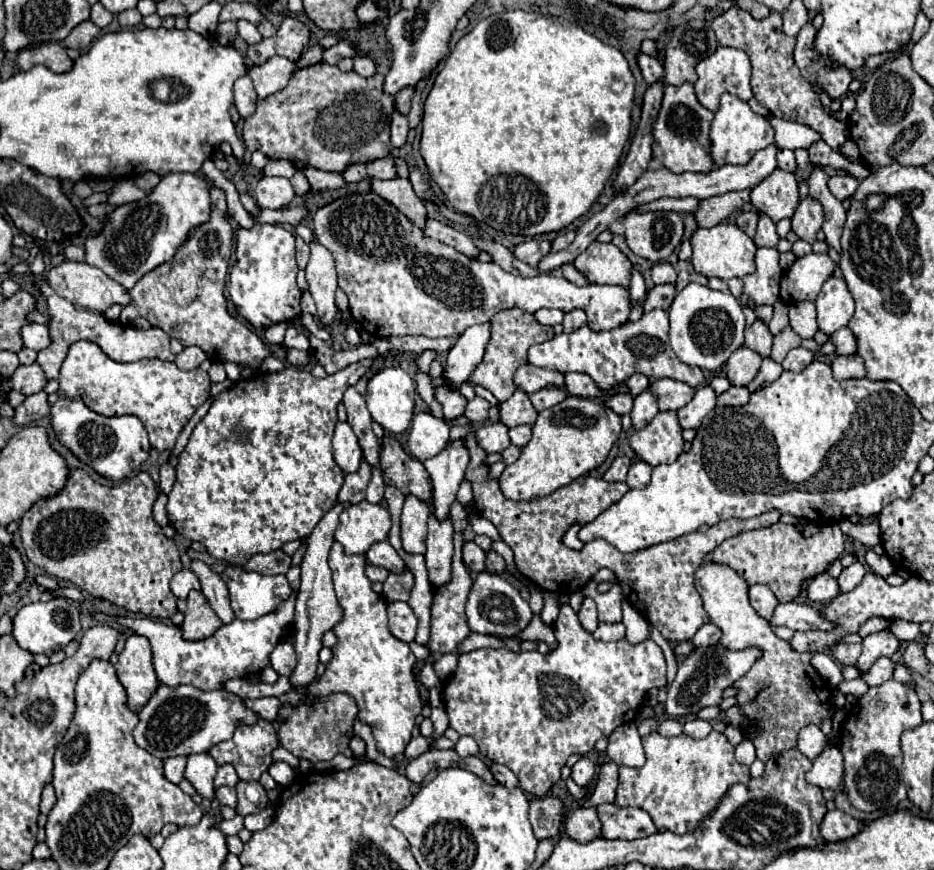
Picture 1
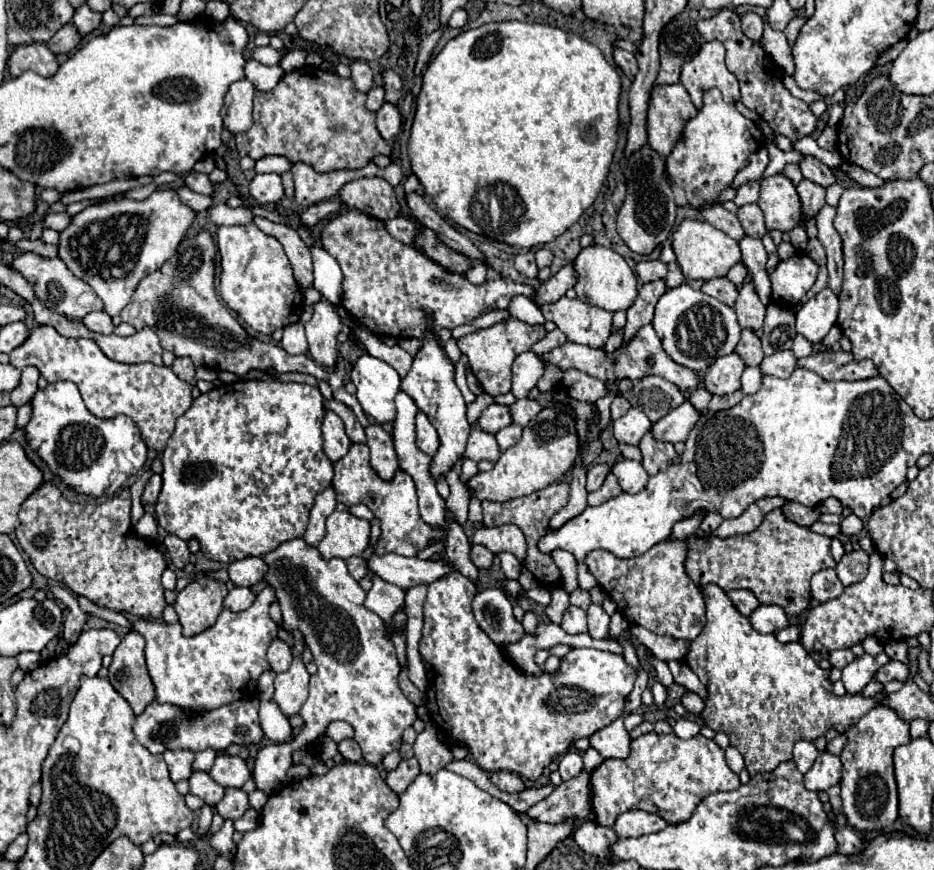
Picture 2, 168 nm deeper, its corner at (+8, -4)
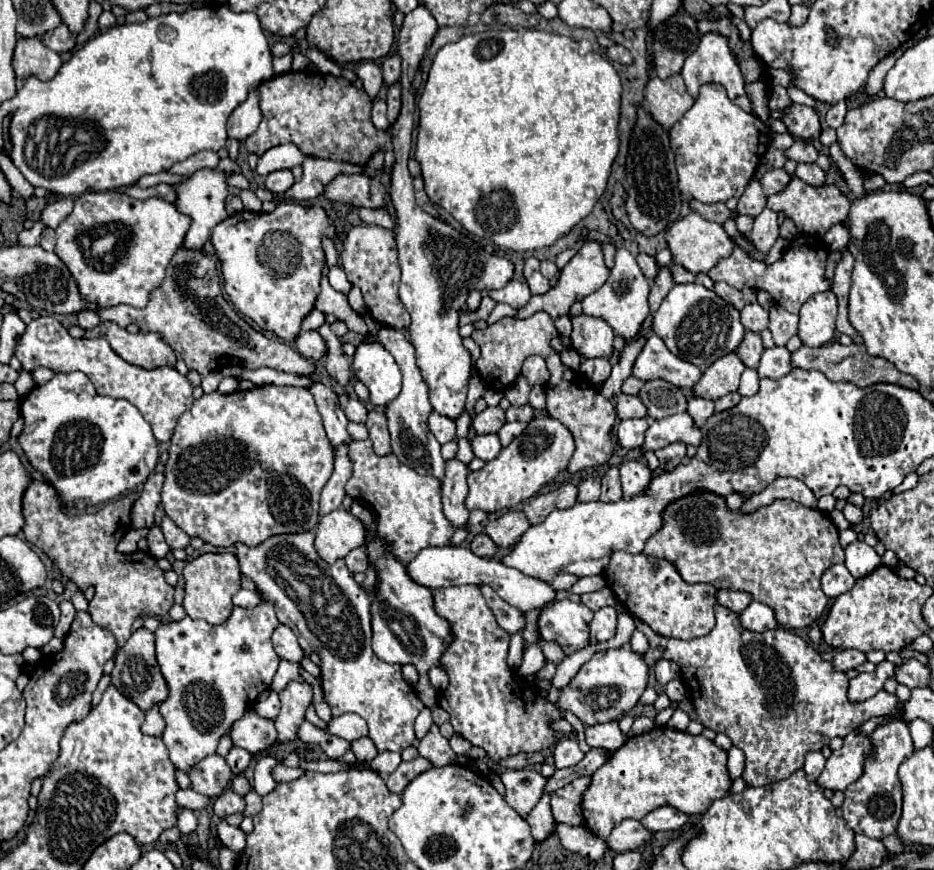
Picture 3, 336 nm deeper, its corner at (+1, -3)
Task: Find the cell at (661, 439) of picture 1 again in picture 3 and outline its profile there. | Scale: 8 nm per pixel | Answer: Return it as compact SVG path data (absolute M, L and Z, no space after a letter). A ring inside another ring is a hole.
M673 442L661 450L657 450L657 458L659 458L659 468L665 472L671 472L671 468L677 468L685 456L687 446L683 442Z

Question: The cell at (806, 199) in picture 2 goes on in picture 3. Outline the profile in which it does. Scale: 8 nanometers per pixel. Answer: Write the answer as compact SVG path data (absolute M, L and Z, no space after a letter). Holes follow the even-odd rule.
M797 164L797 170L795 170L795 176L799 176L803 182L811 184L811 186L823 186L825 184L825 172L815 164Z

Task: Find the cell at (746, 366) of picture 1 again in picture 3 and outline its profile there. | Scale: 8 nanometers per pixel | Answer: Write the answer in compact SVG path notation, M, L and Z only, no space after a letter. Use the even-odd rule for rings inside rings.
M735 352L717 358L693 386L693 396L717 400L729 392L735 392L739 388L739 376L743 370L745 366Z

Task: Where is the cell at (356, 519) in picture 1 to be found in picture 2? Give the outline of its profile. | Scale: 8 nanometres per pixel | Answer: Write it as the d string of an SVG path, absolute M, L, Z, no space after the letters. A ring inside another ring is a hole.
M334 511L326 519L326 537L318 543L324 559L350 559L362 555L370 539L370 521L354 517L350 511Z

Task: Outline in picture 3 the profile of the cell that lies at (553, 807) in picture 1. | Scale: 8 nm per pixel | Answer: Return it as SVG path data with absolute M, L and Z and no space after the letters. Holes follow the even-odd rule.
M579 776L571 784L553 792L551 808L553 808L553 816L557 822L569 824L569 826L581 826L583 824L581 796L587 790L589 782L591 782L591 776Z

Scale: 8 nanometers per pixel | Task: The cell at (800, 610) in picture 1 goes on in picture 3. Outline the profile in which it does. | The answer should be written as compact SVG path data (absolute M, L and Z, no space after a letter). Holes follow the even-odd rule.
M751 602L741 614L741 626L751 632L763 632L763 630L775 630L775 614L769 606L763 606L761 602Z

